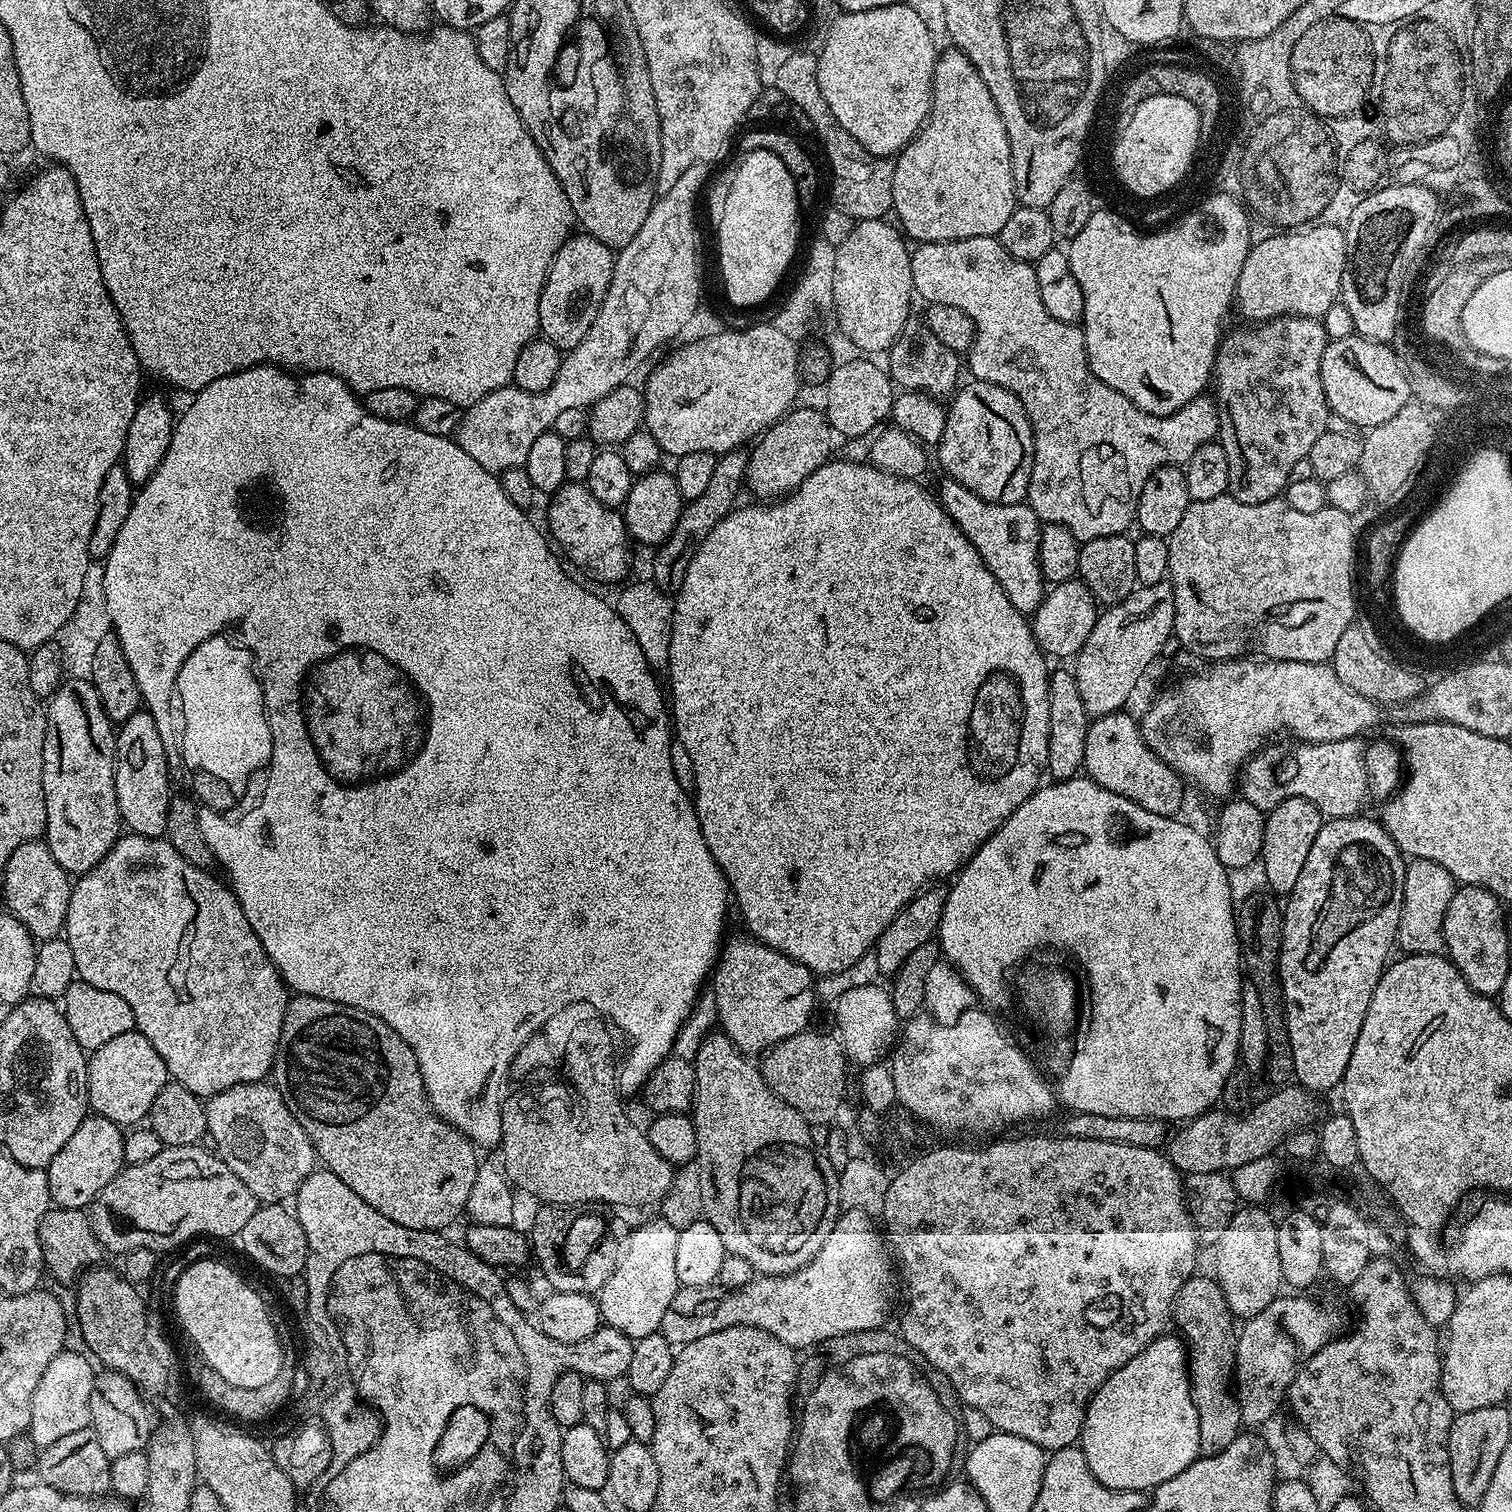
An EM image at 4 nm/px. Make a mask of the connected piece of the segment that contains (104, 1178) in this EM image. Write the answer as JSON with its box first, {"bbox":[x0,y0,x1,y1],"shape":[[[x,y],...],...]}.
{"bbox":[46,1114,125,1209],"shape":[[[89,1114],[66,1141],[66,1146],[54,1154],[46,1169],[48,1174],[48,1198],[58,1208],[87,1209],[96,1195],[125,1167],[124,1132],[121,1125]]]}

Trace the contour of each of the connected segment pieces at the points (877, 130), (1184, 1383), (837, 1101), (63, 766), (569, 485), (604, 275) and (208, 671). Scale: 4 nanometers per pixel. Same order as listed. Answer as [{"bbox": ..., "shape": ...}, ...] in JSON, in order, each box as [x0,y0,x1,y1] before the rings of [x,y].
[{"bbox":[816,2,938,158],"shape":[[[893,2],[890,6],[878,6],[874,10],[858,10],[857,12],[841,11],[831,24],[827,25],[826,32],[828,37],[824,40],[820,52],[816,56],[816,65],[818,66],[818,87],[822,89],[822,98],[826,98],[826,106],[830,106],[834,118],[870,154],[883,156],[885,158],[895,157],[908,143],[910,143],[924,126],[924,121],[928,119],[928,111],[932,105],[932,79],[934,78],[934,66],[938,55],[938,47],[932,41],[932,32],[928,29],[928,24],[911,8],[908,4]]]},{"bbox":[1078,1334,1202,1493],"shape":[[[1161,1334],[1157,1336],[1155,1340],[1151,1340],[1138,1355],[1134,1358],[1130,1358],[1130,1362],[1126,1362],[1120,1367],[1120,1369],[1093,1394],[1091,1400],[1088,1401],[1088,1408],[1084,1412],[1084,1428],[1080,1432],[1078,1446],[1083,1450],[1084,1457],[1090,1466],[1090,1470],[1094,1474],[1094,1478],[1098,1478],[1098,1482],[1102,1482],[1107,1488],[1122,1490],[1123,1492],[1147,1493],[1149,1490],[1155,1490],[1162,1482],[1174,1478],[1174,1474],[1186,1470],[1186,1466],[1190,1466],[1201,1455],[1202,1451],[1199,1446],[1199,1416],[1196,1413],[1194,1402],[1191,1400],[1191,1386],[1189,1384],[1188,1349],[1185,1347],[1185,1341],[1181,1339],[1179,1335],[1168,1335],[1169,1334]]]},{"bbox":[762,1031,850,1125],"shape":[[[812,1031],[796,1033],[767,1050],[762,1063],[764,1081],[774,1094],[778,1094],[778,1098],[794,1106],[809,1125],[831,1125],[831,1120],[840,1112],[840,1104],[845,1103],[844,1080],[849,1074],[850,1064],[835,1035]]]},{"bbox":[42,678,122,878],"shape":[[[88,678],[65,679],[47,701],[46,711],[48,714],[48,729],[46,730],[46,742],[42,750],[42,786],[46,798],[46,822],[48,823],[46,843],[50,854],[54,854],[54,862],[58,862],[58,866],[62,866],[64,872],[79,878],[94,866],[98,866],[98,862],[102,862],[102,858],[106,858],[108,851],[115,846],[122,835],[122,821],[118,810],[118,794],[116,793],[116,732],[112,719],[106,714],[106,710],[102,710],[102,698],[98,698],[98,690],[92,685],[91,679]]]},{"bbox":[546,482,630,584],"shape":[[[565,482],[559,490],[551,493],[549,500],[552,501],[548,504],[546,532],[551,543],[562,553],[563,559],[577,573],[585,572],[590,579],[600,584],[618,583],[628,572],[630,545],[623,515],[615,508],[602,506],[602,502],[598,502],[598,498],[594,498],[588,487],[580,482]]]},{"bbox":[538,234,613,350],"shape":[[[587,234],[576,235],[569,235],[567,242],[556,251],[556,257],[552,260],[538,302],[539,335],[561,350],[571,350],[582,342],[582,338],[586,338],[586,330],[590,330],[590,326],[594,326],[594,318],[600,312],[600,307],[606,298],[608,287],[612,281],[613,249],[607,248],[602,242],[598,242],[594,237]]]},{"bbox":[176,636,274,802],"shape":[[[215,636],[207,639],[206,642],[200,643],[186,662],[182,662],[182,670],[176,679],[176,694],[178,697],[178,712],[182,717],[182,755],[185,765],[189,769],[197,768],[200,772],[205,772],[208,776],[213,776],[220,784],[225,784],[230,791],[236,796],[241,796],[244,800],[252,800],[248,802],[259,801],[264,795],[264,786],[266,783],[266,769],[272,762],[274,755],[274,741],[272,731],[268,725],[268,715],[264,712],[264,692],[260,688],[260,677],[255,669],[255,660],[252,657],[252,652],[245,648],[241,643],[230,642],[229,637]]]}]

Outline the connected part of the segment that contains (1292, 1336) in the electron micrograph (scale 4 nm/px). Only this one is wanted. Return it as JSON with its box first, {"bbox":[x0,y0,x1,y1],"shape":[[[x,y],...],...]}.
{"bbox":[1234,1294,1345,1429],"shape":[[[1281,1294],[1276,1297],[1266,1310],[1247,1317],[1239,1329],[1236,1338],[1236,1366],[1234,1375],[1234,1393],[1240,1405],[1240,1418],[1249,1429],[1259,1429],[1267,1419],[1281,1411],[1280,1403],[1285,1403],[1292,1380],[1295,1379],[1301,1367],[1312,1355],[1318,1354],[1329,1340],[1336,1339],[1345,1331],[1344,1312],[1336,1304],[1319,1304],[1311,1300],[1308,1294]]]}

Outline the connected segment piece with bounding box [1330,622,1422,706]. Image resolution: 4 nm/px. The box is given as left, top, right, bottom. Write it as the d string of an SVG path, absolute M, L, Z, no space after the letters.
M1359 623L1342 634L1340 647L1335 653L1336 659L1330 662L1334 674L1343 684L1350 686L1354 694L1362 694L1362 698L1373 700L1381 706L1403 706L1415 700L1422 691L1422 682L1414 678L1414 671L1395 664L1384 653L1387 652L1385 645L1376 641L1369 625L1370 623Z

